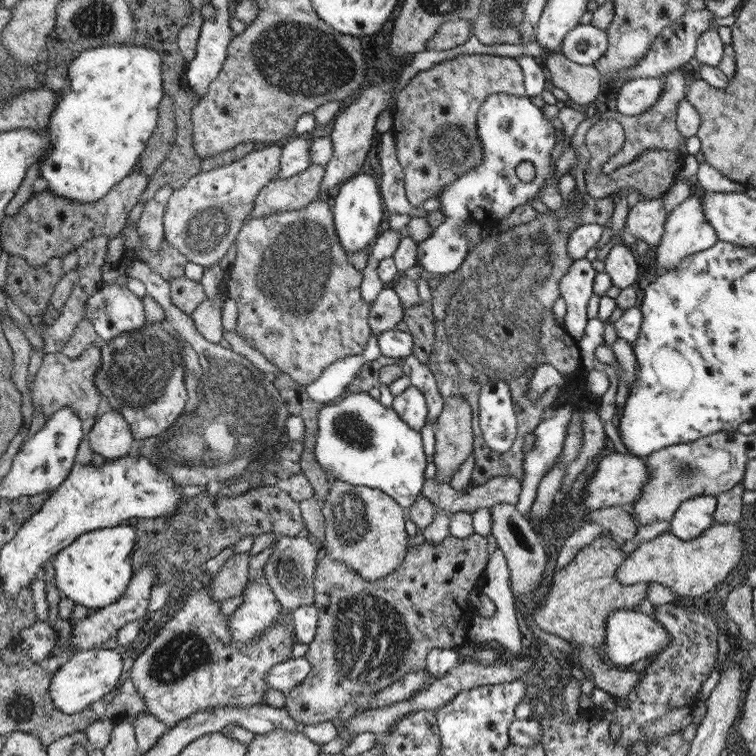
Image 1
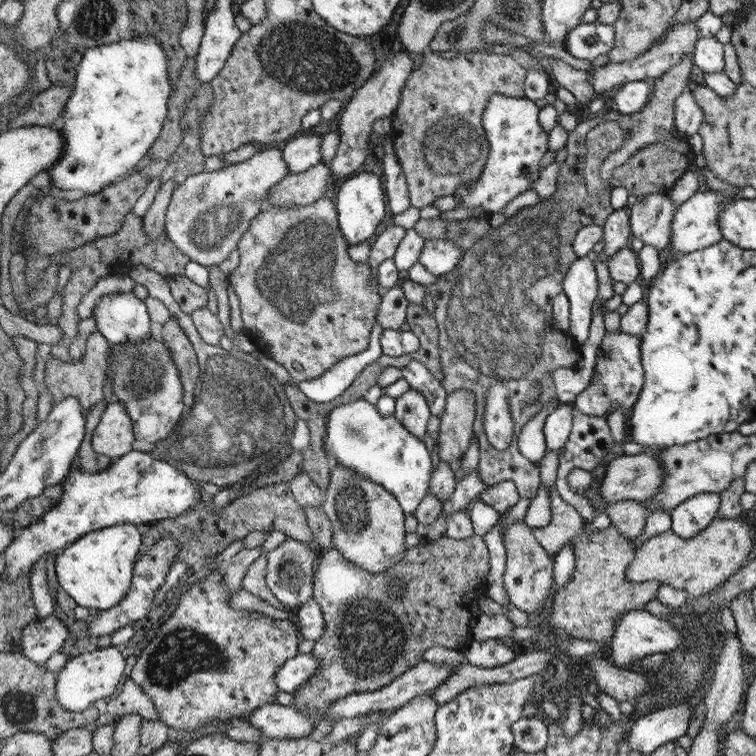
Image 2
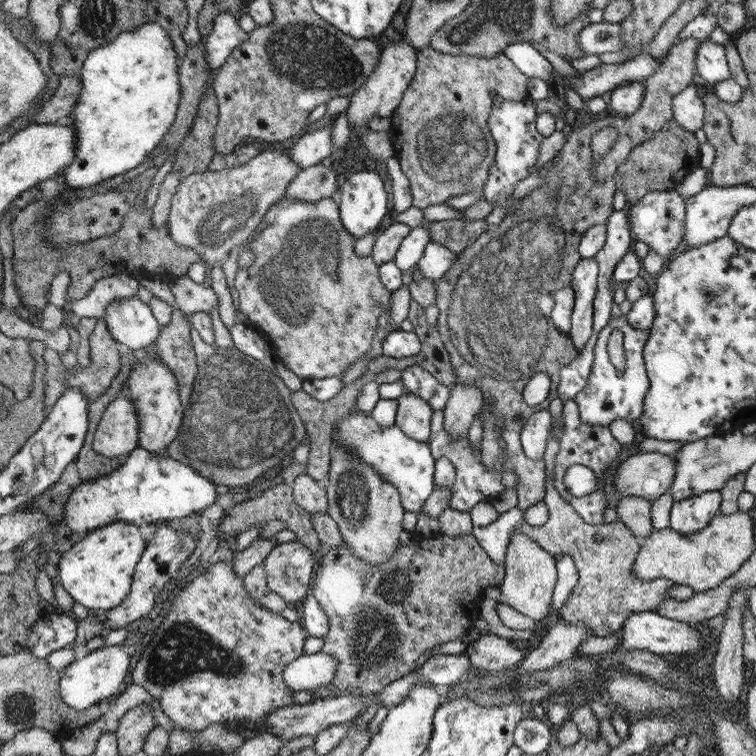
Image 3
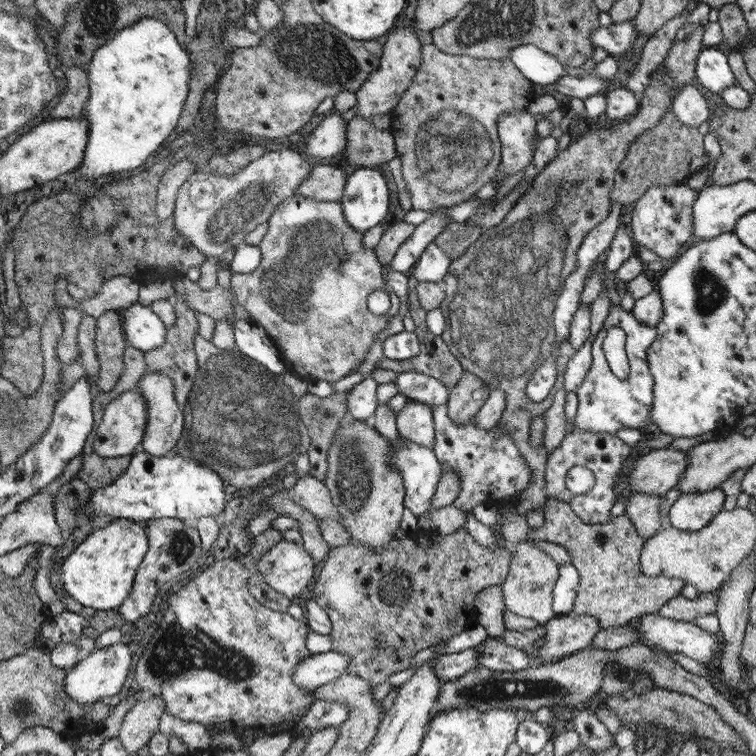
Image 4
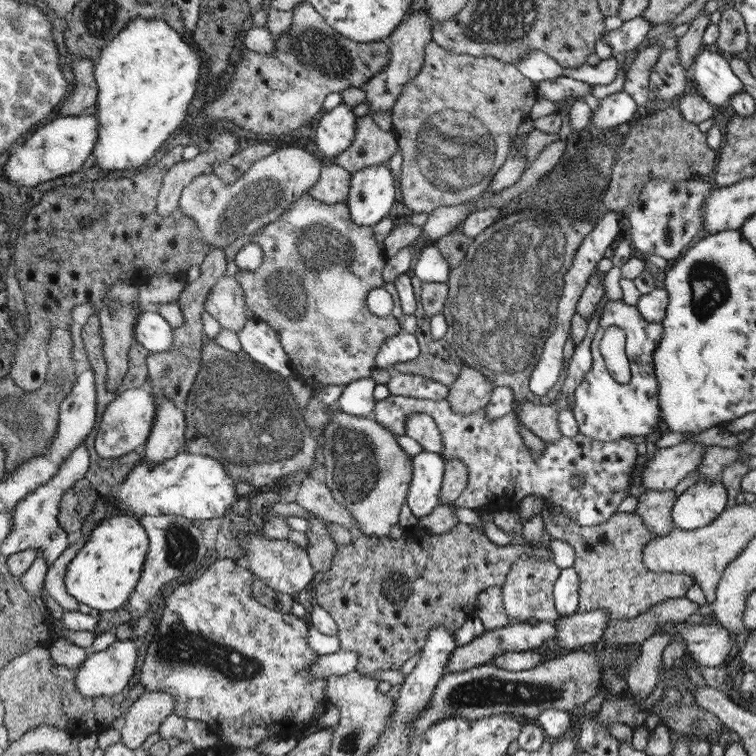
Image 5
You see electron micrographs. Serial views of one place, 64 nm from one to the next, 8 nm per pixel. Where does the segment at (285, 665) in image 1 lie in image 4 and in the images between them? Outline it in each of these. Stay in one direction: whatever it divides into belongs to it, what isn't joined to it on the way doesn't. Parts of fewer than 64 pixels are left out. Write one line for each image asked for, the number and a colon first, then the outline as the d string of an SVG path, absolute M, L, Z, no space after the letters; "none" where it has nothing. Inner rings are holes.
2: M299 654L293 660L287 660L275 674L275 684L279 686L279 692L293 694L303 684L311 682L321 668L321 660L313 654Z
3: M303 654L285 668L285 682L293 692L315 692L329 686L339 670L339 660L331 654Z
4: M325 652L315 654L301 662L295 668L295 682L299 686L305 686L305 690L315 690L347 672L351 664L351 656L343 652Z

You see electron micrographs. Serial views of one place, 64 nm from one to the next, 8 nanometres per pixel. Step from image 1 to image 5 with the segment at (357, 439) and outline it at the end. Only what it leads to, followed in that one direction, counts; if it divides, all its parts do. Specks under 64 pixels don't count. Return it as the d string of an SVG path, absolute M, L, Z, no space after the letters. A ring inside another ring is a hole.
M421 452L413 456L411 462L413 478L407 494L407 506L411 508L415 518L431 514L433 508L443 506L443 476L445 476L445 460L439 454Z

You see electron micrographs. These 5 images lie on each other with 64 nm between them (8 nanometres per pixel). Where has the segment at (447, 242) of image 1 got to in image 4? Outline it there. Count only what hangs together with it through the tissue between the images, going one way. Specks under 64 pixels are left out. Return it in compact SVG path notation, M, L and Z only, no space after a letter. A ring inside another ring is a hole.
M527 110L515 116L499 118L499 140L503 144L501 166L497 168L499 174L505 172L511 176L531 162L531 136L535 130L533 124L533 116ZM433 242L425 248L425 252L415 262L413 278L417 278L417 282L437 284L443 282L443 278L447 276L449 266L451 266L451 258L447 256L447 252L439 250L439 246Z

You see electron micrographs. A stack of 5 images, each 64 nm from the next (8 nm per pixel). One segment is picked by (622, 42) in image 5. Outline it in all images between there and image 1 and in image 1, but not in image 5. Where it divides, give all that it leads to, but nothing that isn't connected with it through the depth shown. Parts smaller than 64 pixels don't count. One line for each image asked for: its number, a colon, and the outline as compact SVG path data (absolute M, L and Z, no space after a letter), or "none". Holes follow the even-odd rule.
1: M579 24L563 38L561 56L579 66L593 66L607 52L607 46L607 28L601 30L591 24Z
2: M579 22L567 36L567 54L577 60L593 62L601 54L609 54L615 46L615 28L601 22Z
3: M589 24L579 34L579 44L585 50L585 56L601 56L601 54L613 54L625 46L623 40L623 28L621 24Z
4: M629 20L629 22L621 22L613 26L603 26L603 28L599 26L591 34L591 42L593 42L593 48L599 46L609 56L623 56L625 52L629 52L629 48L639 36L641 36L641 30L637 28L633 20Z

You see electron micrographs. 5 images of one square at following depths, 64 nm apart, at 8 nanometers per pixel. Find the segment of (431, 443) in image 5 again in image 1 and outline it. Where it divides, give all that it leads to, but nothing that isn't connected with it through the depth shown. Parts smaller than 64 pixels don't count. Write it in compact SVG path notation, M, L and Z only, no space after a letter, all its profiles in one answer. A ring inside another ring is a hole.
M413 386L393 398L393 412L407 424L407 428L419 434L421 428L427 424L427 402Z

